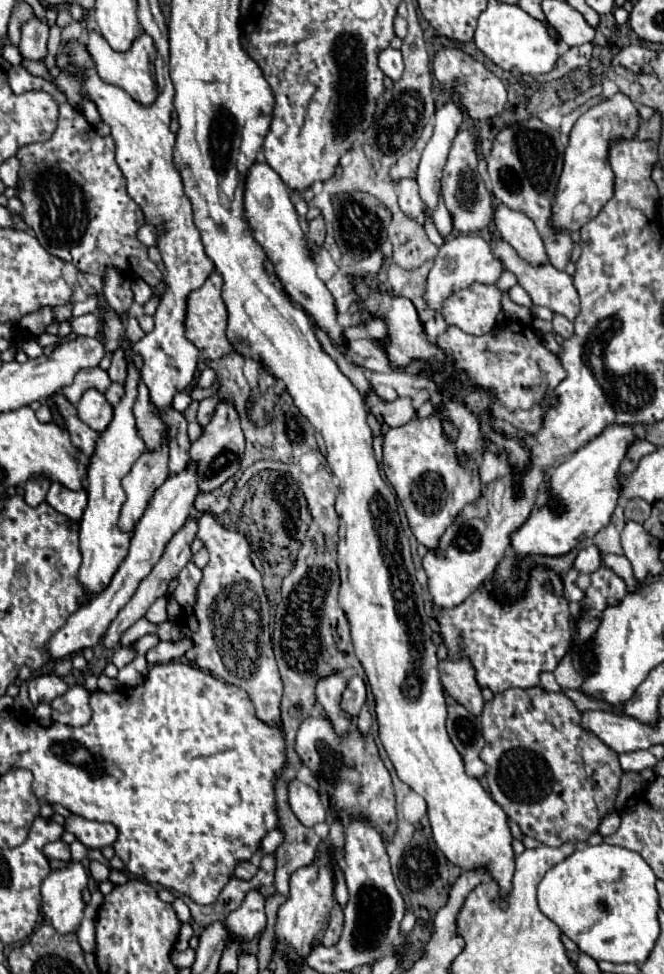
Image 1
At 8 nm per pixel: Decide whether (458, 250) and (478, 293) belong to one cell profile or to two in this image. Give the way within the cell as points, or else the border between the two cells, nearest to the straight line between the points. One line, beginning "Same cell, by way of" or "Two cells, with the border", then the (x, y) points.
Two cells, with the border (440, 312), (445, 299), (448, 299), (449, 295), (452, 295), (455, 291), (466, 289), (476, 282), (496, 284)

